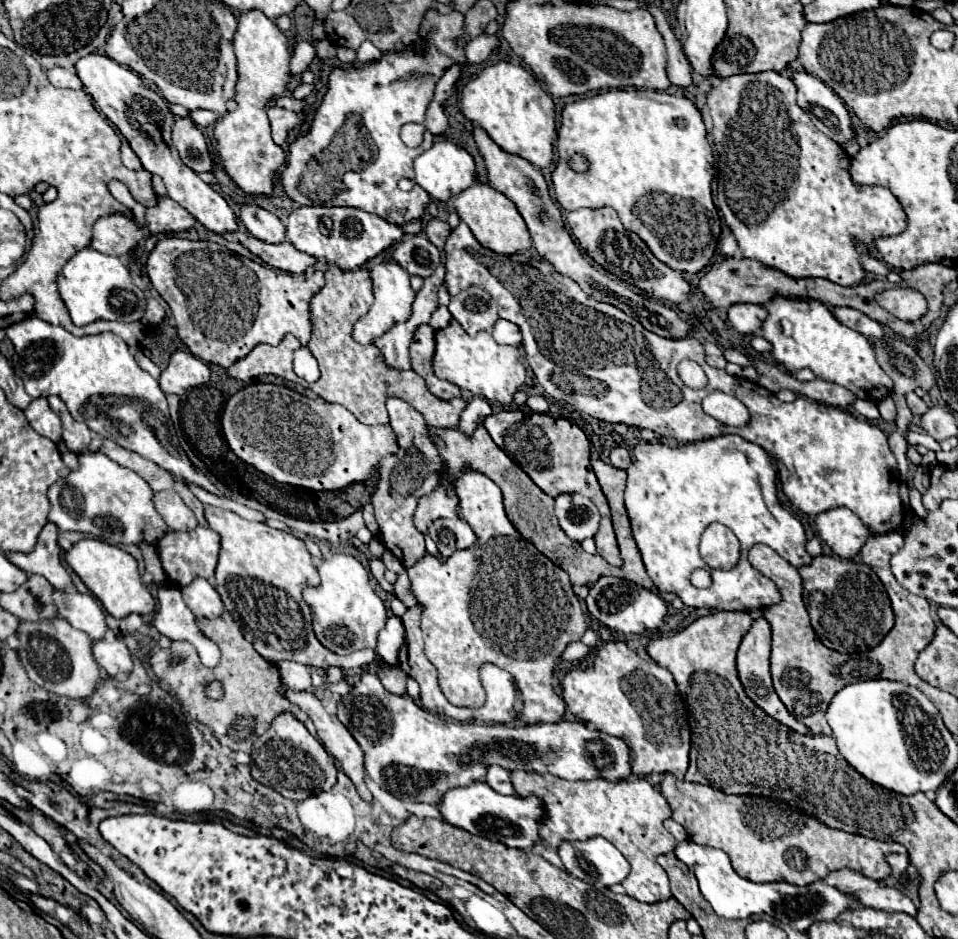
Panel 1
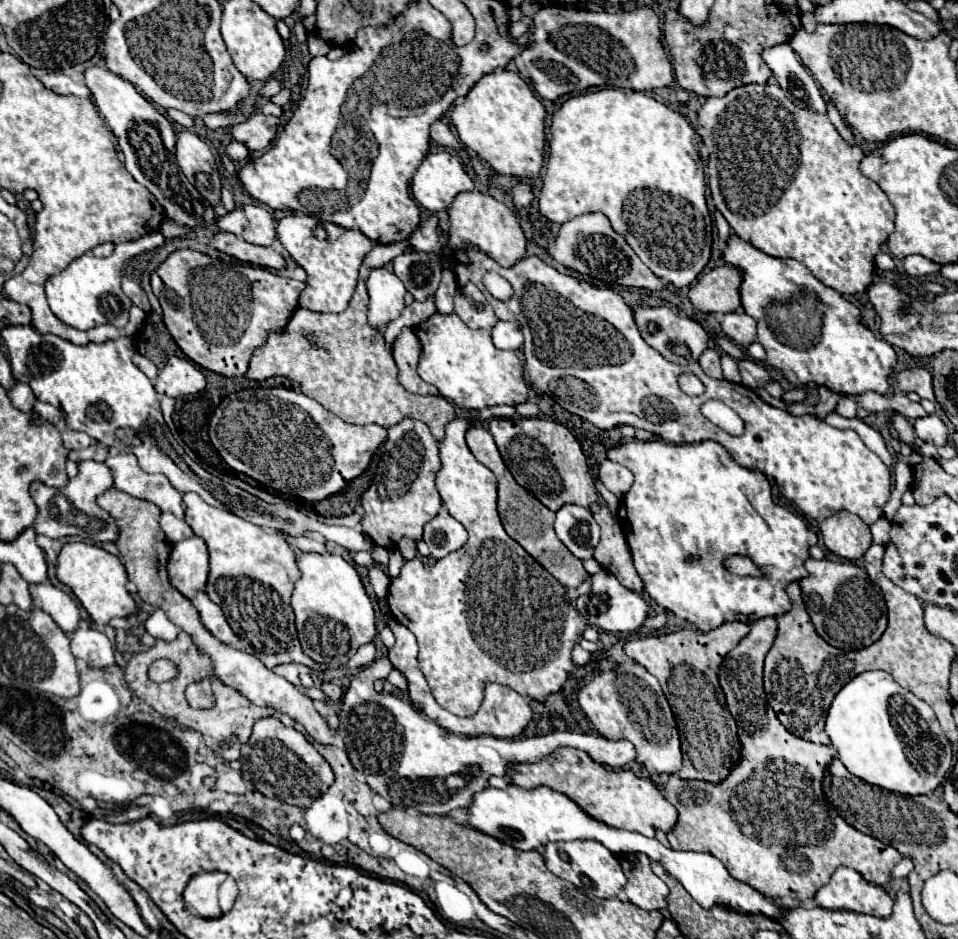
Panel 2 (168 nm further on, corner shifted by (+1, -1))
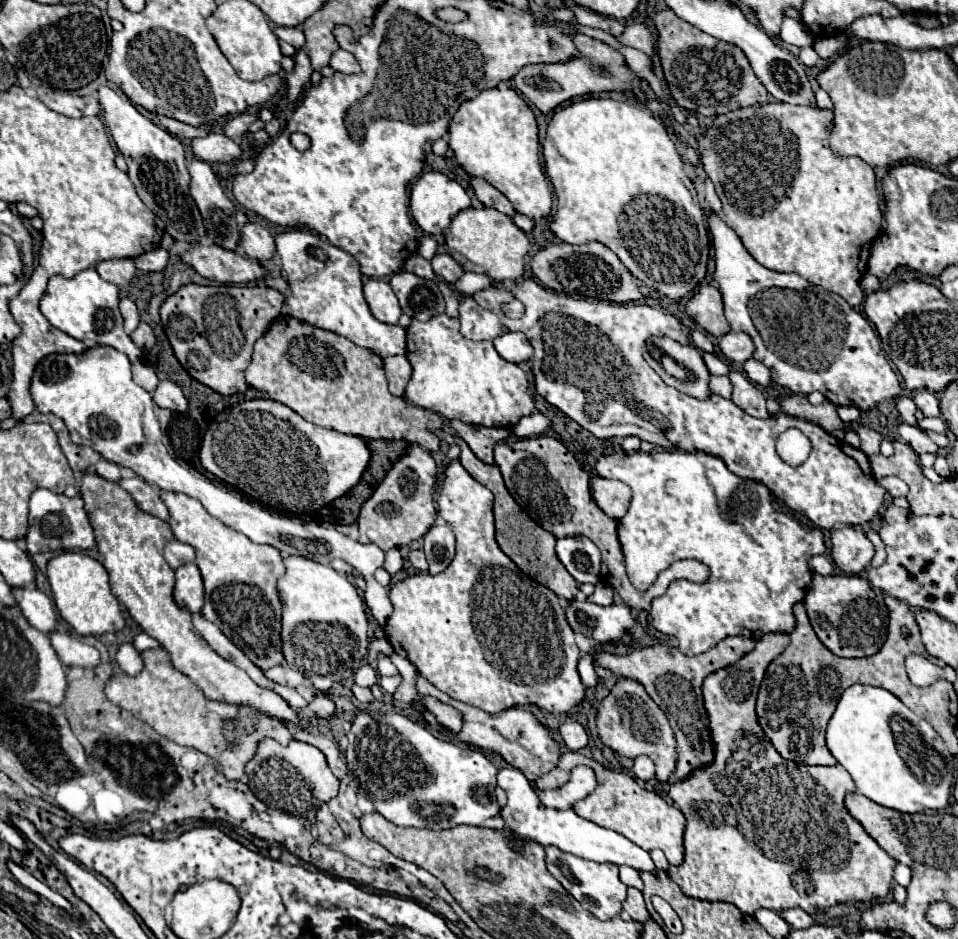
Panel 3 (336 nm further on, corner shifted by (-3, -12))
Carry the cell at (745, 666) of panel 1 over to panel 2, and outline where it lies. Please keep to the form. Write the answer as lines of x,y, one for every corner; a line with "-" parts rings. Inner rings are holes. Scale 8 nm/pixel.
760,618
750,624
750,634
740,640
740,644
728,652
728,656
720,664
720,688
726,698
726,708
734,716
738,726
740,740
740,760
732,764
730,774
720,782
712,784
706,780
682,780
676,774
670,774
666,782
666,800
676,806
678,822
674,830
668,834
668,842
672,850
692,850
692,852
708,852
716,856
730,872
732,878
756,888
766,898
794,898
804,902
812,898
832,876
832,872
840,866
848,866
864,880
876,886
884,886
890,880
892,868
902,860
902,854
882,844
880,840
858,832
852,828
838,812
828,804
822,778
828,770
828,764
838,758
838,752
832,746
812,744
790,734
776,718
774,710
766,702
766,694
762,688
762,666
764,656
768,654
774,638
776,638
776,618
-
730,802
736,802
736,822
732,818
-
800,828
808,830
808,844
796,842
796,832

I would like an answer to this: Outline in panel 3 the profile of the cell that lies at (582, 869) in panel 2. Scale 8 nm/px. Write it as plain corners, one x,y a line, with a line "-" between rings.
546,847
546,865
548,865
548,871
562,883
562,887
598,919
602,921
612,919
622,911
622,901
626,899
626,885
620,881
618,867
614,863
586,861
586,859
568,855
556,847

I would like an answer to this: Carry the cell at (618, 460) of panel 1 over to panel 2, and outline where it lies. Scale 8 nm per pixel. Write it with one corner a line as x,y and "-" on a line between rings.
604,460
598,468
598,478
600,482
618,498
622,498
628,488
632,486
632,472
616,462
610,462
610,460

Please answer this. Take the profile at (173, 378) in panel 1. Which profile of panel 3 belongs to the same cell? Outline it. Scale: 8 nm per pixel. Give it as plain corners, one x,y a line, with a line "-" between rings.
162,381
156,391
154,391
154,403
164,409
172,411
186,411
188,409
188,399
182,393
182,389
172,383
172,381

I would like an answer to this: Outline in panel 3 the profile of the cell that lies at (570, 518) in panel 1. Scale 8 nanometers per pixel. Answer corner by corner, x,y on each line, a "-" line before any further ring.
584,535
562,537
556,543
556,555
578,583
600,581
600,549

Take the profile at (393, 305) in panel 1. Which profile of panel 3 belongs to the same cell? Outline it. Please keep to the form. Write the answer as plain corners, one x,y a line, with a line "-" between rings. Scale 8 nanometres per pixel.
370,279
364,283
364,297
370,305
372,315
382,323
398,323
402,309
398,303
398,297
394,295
390,283
382,279

